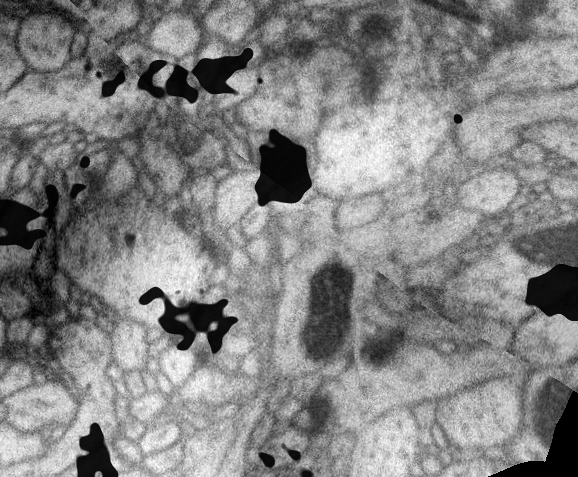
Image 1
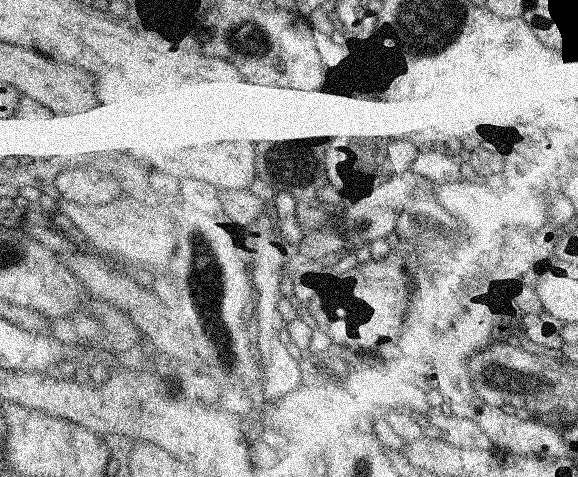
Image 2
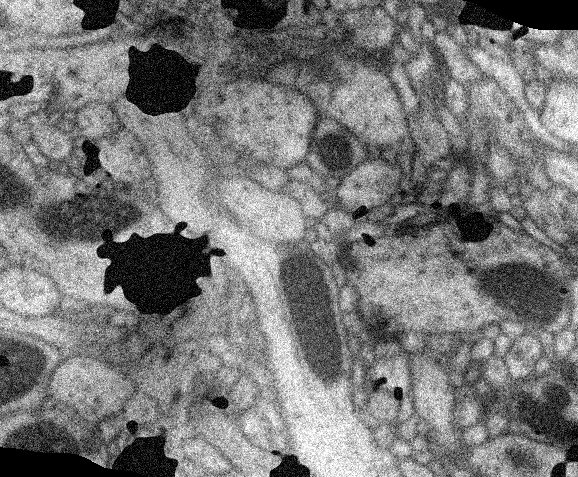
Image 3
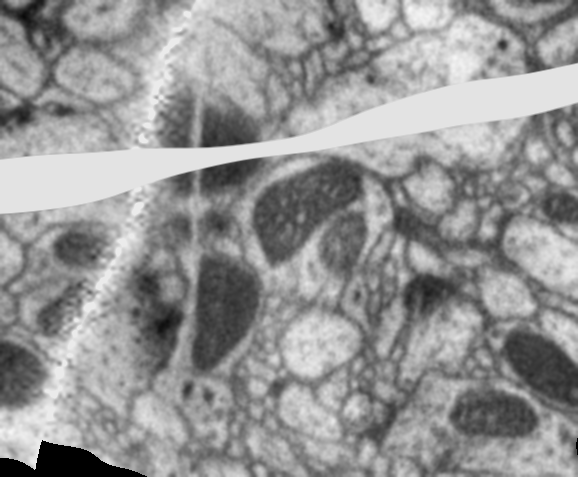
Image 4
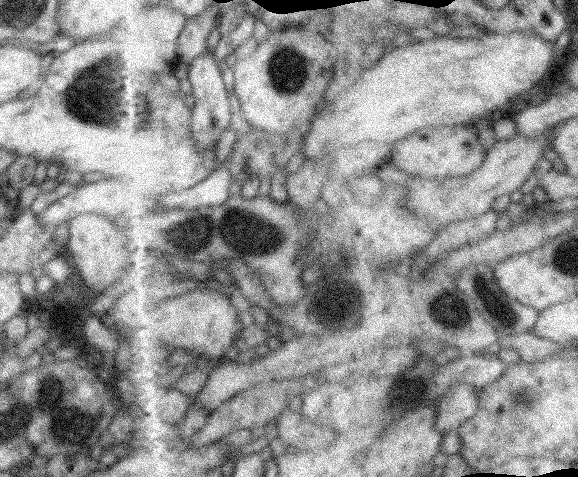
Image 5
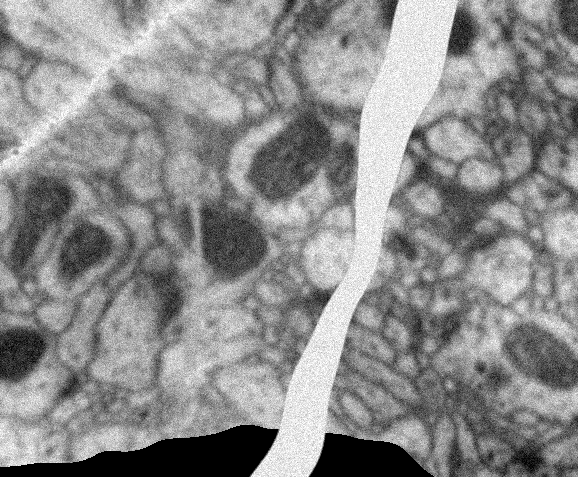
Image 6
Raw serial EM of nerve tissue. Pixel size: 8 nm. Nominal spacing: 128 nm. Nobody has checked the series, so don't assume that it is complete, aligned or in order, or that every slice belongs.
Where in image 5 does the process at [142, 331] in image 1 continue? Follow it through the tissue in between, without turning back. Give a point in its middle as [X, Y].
[95, 251]

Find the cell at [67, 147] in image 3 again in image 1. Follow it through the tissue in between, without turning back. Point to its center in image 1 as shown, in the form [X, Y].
[570, 189]

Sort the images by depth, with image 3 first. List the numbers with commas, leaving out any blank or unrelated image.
3, 1, 2, 5, 6, 4

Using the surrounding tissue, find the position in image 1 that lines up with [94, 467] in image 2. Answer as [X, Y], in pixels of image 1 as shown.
[460, 435]

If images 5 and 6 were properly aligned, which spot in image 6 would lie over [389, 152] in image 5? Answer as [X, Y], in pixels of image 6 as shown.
[118, 79]

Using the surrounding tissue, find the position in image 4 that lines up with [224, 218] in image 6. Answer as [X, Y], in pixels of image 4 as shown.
[221, 266]

